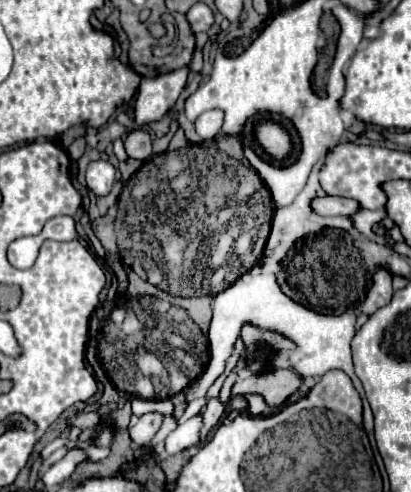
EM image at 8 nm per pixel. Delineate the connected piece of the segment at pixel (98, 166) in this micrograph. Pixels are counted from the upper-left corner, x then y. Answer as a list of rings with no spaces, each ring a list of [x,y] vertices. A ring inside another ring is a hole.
[[[102,159],[90,163],[86,173],[86,185],[96,195],[96,199],[106,197],[114,185],[114,167]]]

